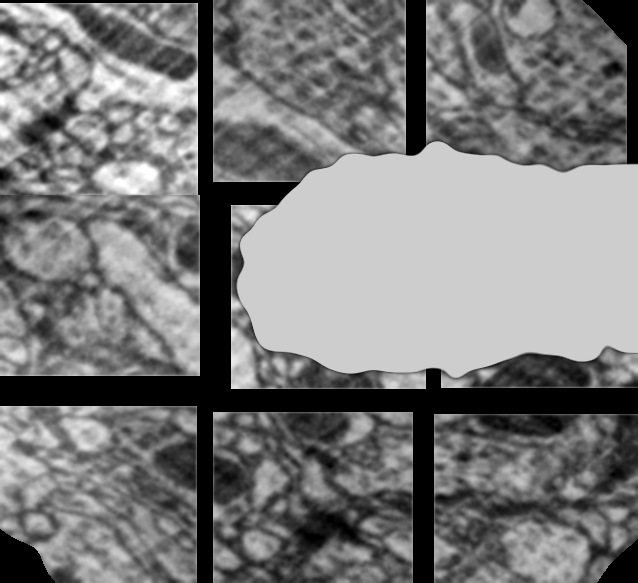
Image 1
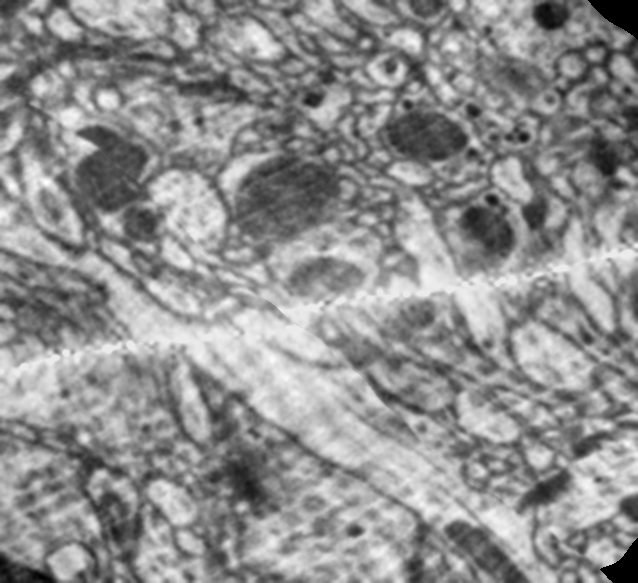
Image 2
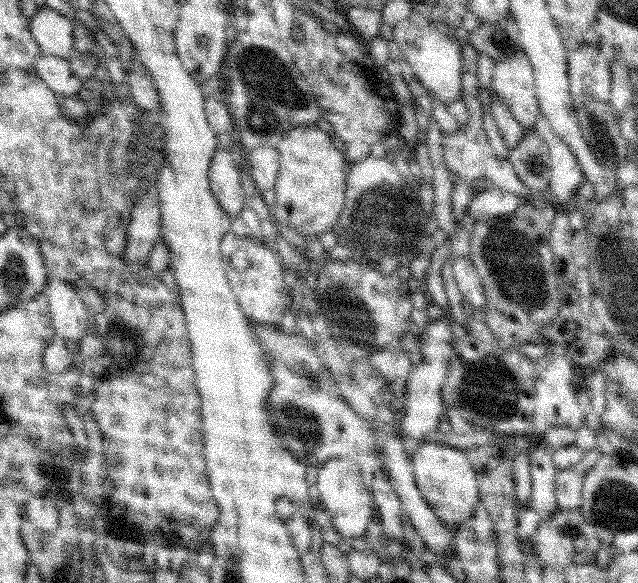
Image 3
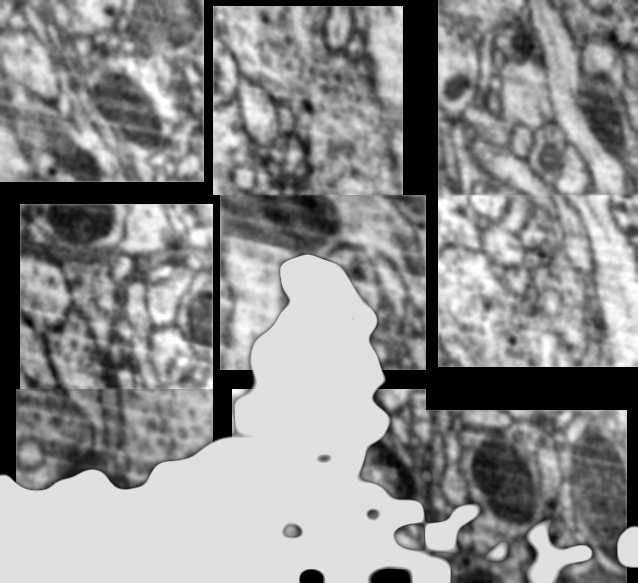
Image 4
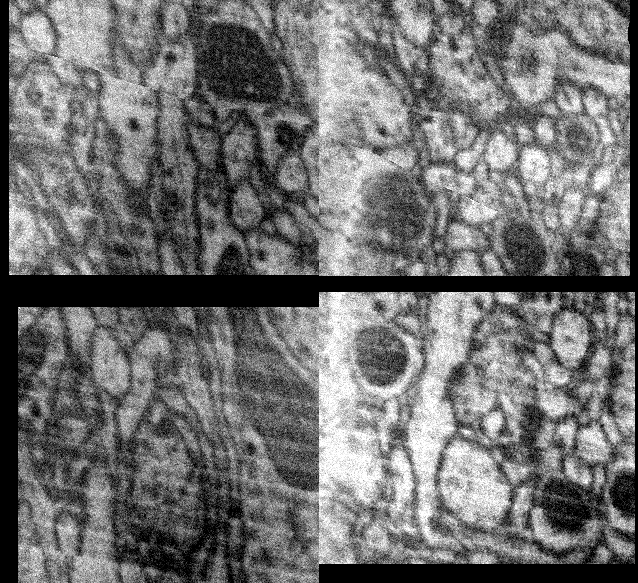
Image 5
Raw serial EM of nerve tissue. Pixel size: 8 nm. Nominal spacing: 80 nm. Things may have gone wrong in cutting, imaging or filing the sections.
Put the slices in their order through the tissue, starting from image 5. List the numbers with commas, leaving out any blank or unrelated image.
5, 1, 2, 3, 4

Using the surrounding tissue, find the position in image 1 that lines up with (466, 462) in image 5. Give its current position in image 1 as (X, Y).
(61, 254)

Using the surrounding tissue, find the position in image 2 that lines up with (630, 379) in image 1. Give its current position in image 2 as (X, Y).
(30, 167)

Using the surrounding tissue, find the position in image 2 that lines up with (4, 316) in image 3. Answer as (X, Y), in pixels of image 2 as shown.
(127, 538)

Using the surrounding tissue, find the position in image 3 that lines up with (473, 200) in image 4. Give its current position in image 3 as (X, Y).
(35, 27)

